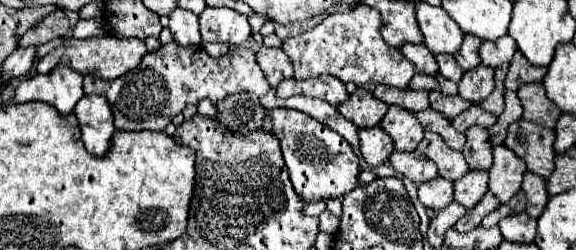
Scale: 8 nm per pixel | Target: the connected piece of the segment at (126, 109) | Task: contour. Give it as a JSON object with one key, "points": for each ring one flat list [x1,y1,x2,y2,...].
{"points":[[177,42,145,54,143,62,121,78,83,78,83,92,87,96,99,94,109,100,117,130,165,130,171,118,177,112,183,112,185,106,197,104,203,98,219,102,225,96,241,90,253,90,257,96,271,90,271,84,249,48,235,48,219,58,211,58,201,46,179,46]]}

